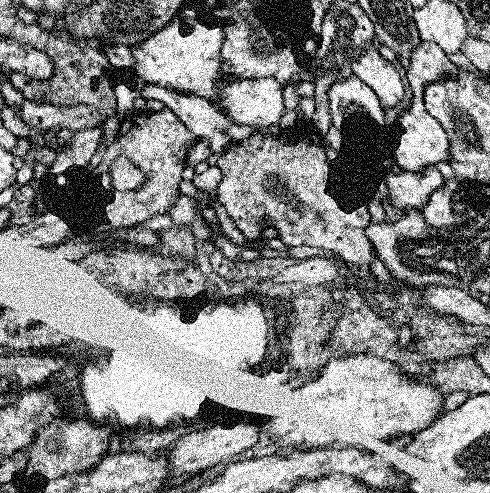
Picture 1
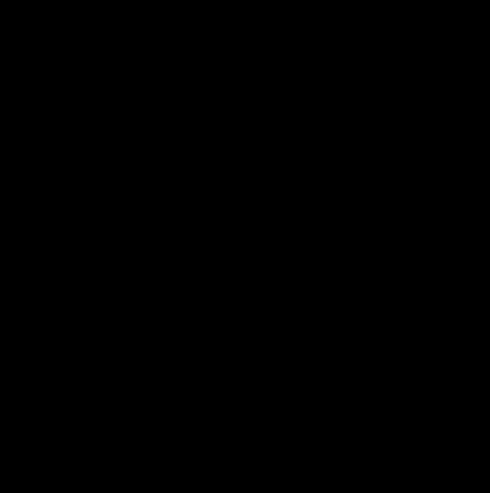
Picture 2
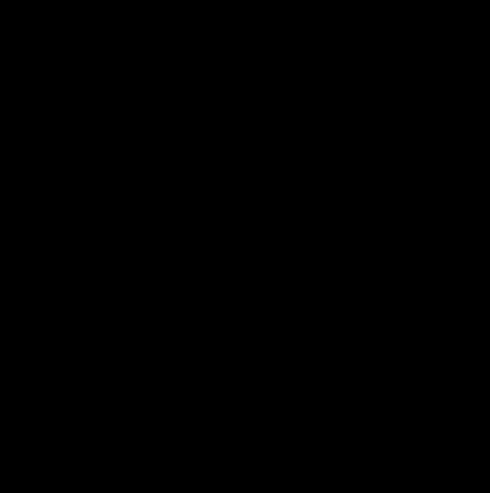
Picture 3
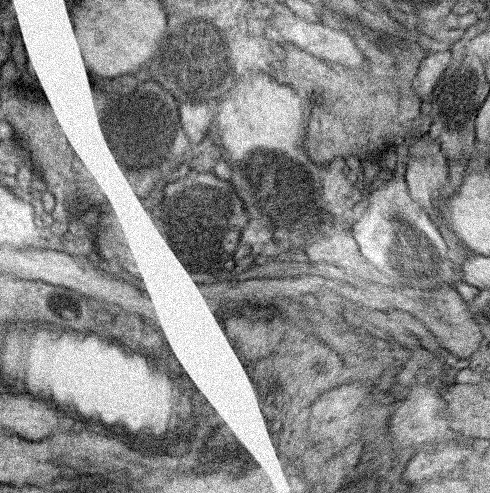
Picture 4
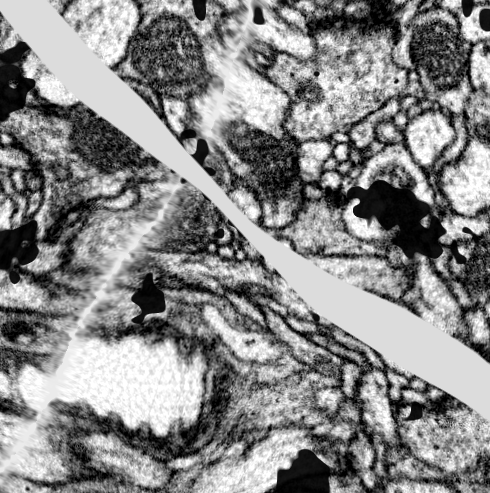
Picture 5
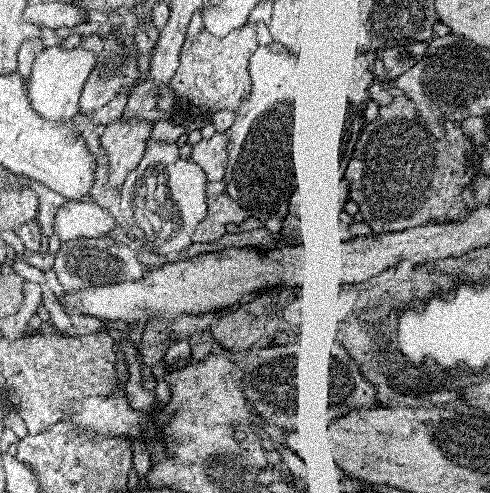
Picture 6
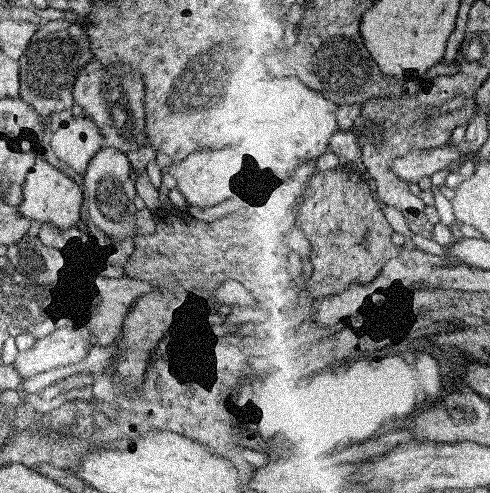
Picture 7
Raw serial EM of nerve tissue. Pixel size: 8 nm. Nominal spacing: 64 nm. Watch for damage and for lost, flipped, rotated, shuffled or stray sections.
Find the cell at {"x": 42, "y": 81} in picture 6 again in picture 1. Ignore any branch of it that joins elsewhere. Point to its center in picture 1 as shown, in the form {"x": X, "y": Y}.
{"x": 440, "y": 23}

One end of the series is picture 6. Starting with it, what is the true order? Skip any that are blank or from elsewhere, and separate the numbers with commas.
6, 4, 5, 7, 1

